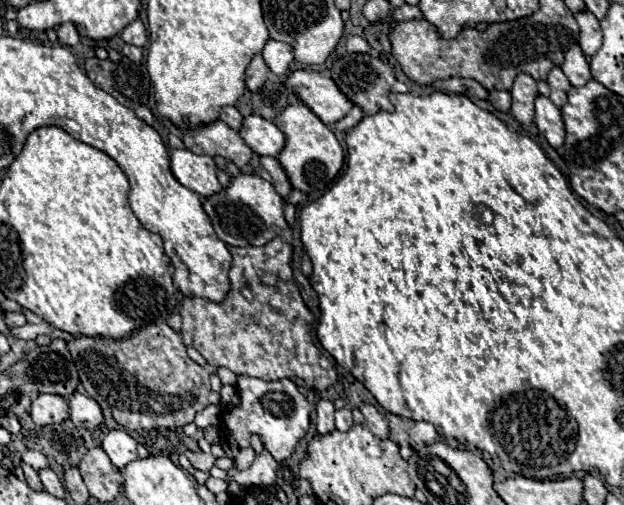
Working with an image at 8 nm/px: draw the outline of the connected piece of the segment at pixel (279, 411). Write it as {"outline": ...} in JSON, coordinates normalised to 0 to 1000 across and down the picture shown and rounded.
{"outline":[[[381,747],[378,770],[385,782],[385,802],[375,806],[369,822],[356,822],[356,846],[365,850],[365,873],[381,885],[397,885],[401,861],[410,857],[442,913],[462,909],[497,846],[500,802],[465,750],[420,754],[410,747]]]}

